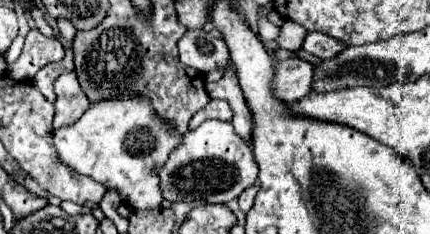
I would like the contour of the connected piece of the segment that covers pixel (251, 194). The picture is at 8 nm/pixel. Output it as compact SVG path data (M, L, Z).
M254 184L254 186L246 188L246 192L242 192L242 196L238 196L238 200L240 200L240 210L242 210L244 214L252 208L252 204L254 204L254 200L256 200L256 194L258 194L258 190L260 190L260 184Z

